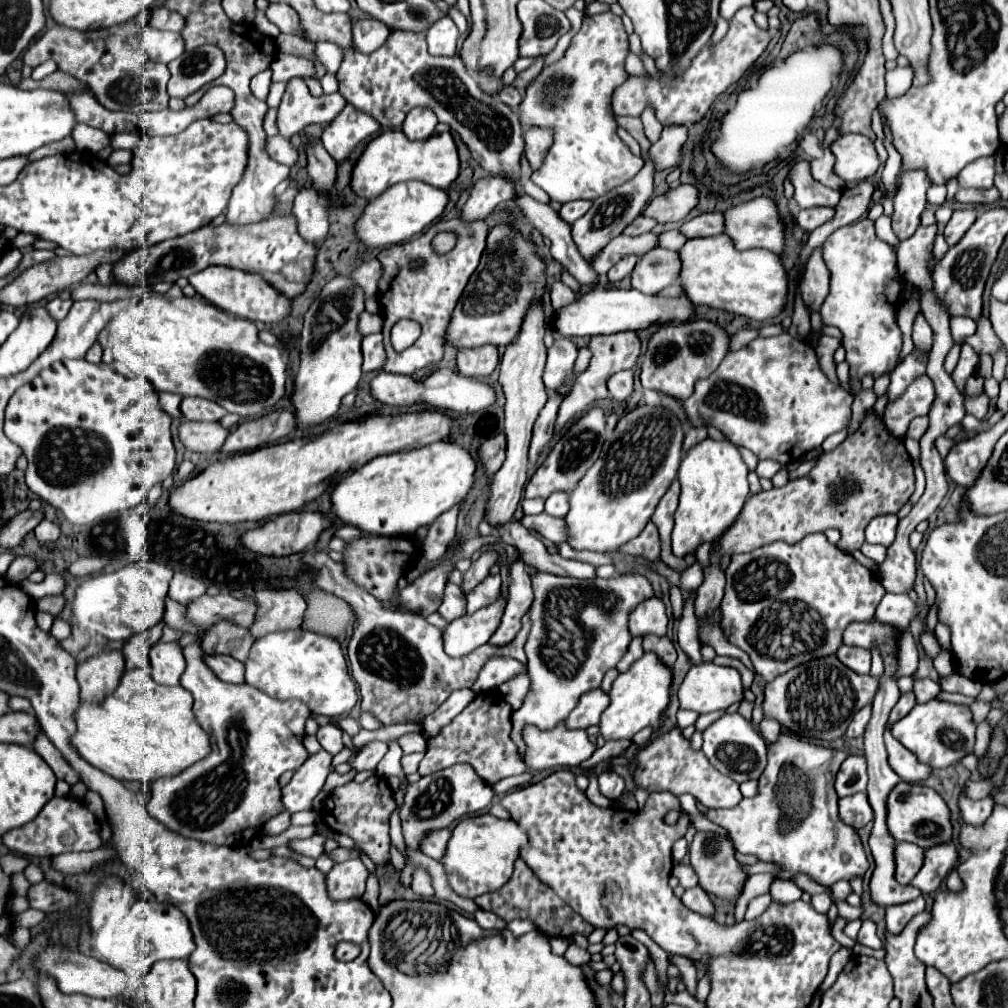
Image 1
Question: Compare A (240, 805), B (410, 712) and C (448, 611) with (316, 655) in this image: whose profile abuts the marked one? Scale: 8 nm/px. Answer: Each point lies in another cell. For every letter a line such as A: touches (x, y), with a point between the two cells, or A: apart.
A: touches (280, 699)
B: touches (355, 683)
C: apart

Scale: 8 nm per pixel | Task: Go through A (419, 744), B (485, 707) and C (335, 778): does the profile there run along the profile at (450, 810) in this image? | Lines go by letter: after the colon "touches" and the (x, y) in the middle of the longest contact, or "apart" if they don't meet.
A: apart
B: touches (456, 764)
C: apart

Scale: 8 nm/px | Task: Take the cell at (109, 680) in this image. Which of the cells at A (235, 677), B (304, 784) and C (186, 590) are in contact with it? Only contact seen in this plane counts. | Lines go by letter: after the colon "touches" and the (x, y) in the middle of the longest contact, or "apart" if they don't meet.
A: apart
B: apart
C: apart

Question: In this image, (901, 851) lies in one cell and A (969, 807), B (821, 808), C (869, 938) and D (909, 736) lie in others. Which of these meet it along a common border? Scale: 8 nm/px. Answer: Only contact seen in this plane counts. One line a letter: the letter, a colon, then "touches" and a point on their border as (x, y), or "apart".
A: apart
B: apart
C: apart
D: apart

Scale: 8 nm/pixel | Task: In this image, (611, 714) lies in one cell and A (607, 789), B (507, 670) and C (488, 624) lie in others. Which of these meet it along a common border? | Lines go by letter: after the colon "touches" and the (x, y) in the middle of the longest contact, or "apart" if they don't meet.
A: apart
B: apart
C: apart

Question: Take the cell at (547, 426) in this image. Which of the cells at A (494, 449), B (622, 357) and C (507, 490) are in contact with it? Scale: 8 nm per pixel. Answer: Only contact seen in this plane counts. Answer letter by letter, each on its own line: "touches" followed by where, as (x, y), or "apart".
A: apart
B: touches (557, 415)
C: touches (533, 427)

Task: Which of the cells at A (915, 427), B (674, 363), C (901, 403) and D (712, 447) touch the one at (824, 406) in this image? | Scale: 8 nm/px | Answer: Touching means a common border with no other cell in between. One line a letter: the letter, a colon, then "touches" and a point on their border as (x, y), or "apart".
A: apart
B: touches (705, 377)
C: apart
D: touches (731, 441)

